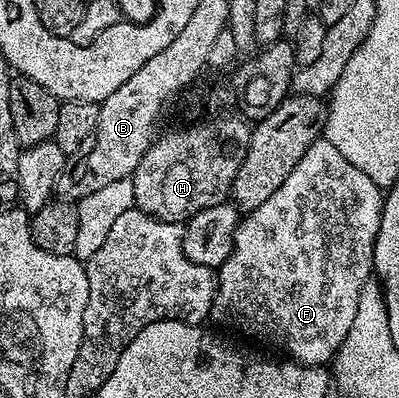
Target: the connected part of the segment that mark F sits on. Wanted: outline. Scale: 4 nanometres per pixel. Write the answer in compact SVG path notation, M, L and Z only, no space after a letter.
M323 137L314 141L306 153L302 153L302 161L294 165L290 177L278 185L278 189L258 209L247 212L236 224L234 233L234 245L230 257L218 269L216 280L216 296L213 299L211 322L221 323L224 327L229 327L232 331L237 331L240 335L245 335L248 339L261 339L264 343L269 343L272 347L277 347L280 351L285 351L287 358L293 363L301 363L303 367L324 367L331 364L336 357L336 350L346 341L346 333L350 333L350 325L354 321L354 313L358 313L358 297L362 293L364 286L370 282L374 275L372 258L374 257L374 245L378 237L378 225L380 224L380 209L382 206L382 188L362 169L350 165L342 153L330 141Z

